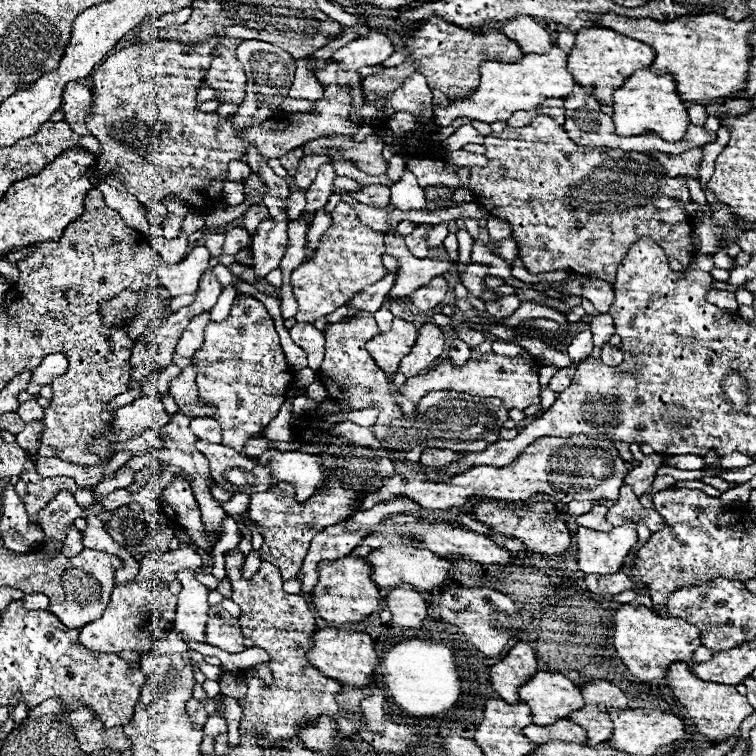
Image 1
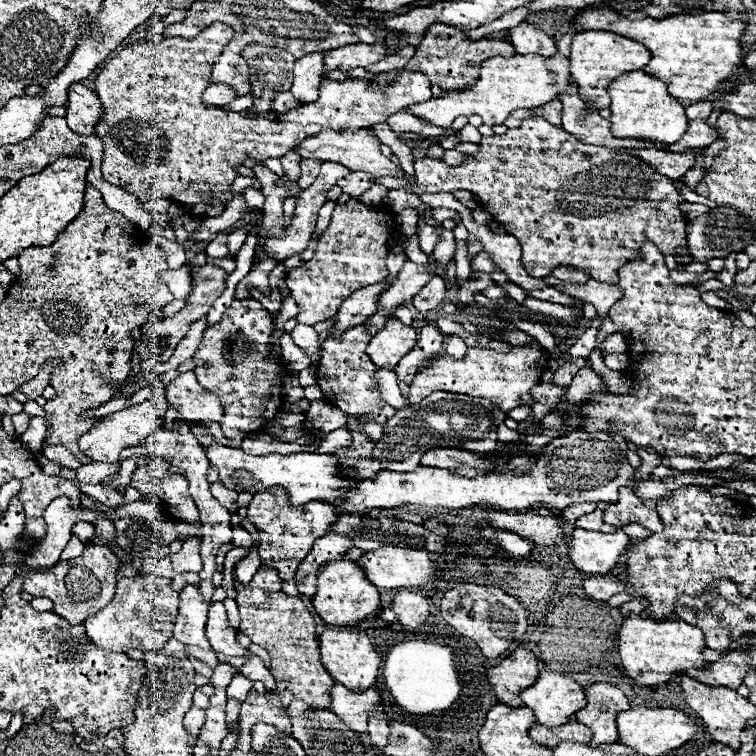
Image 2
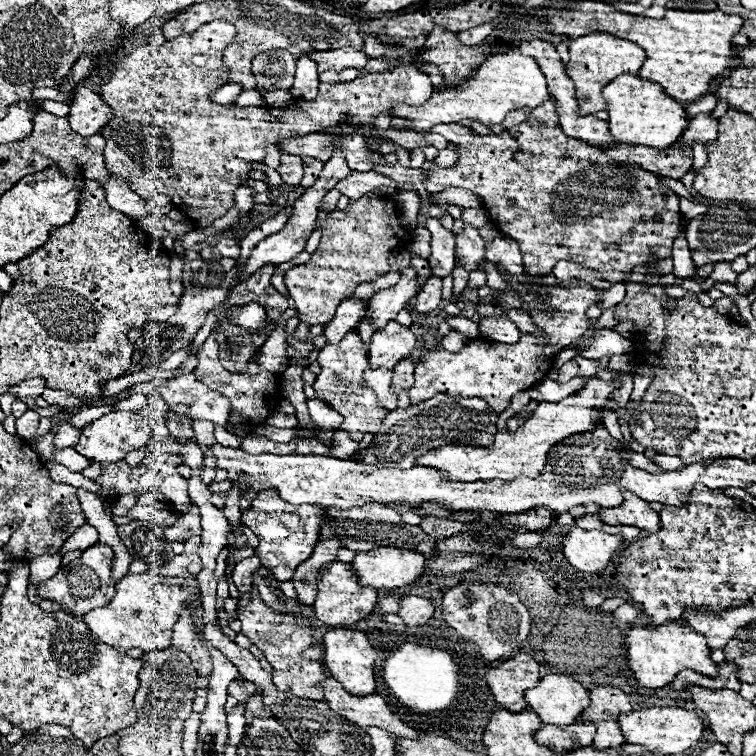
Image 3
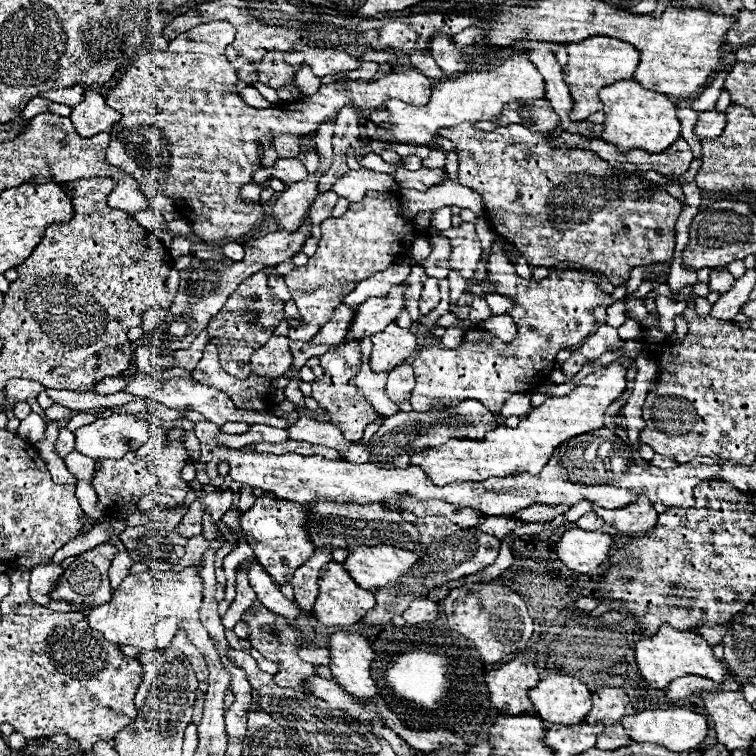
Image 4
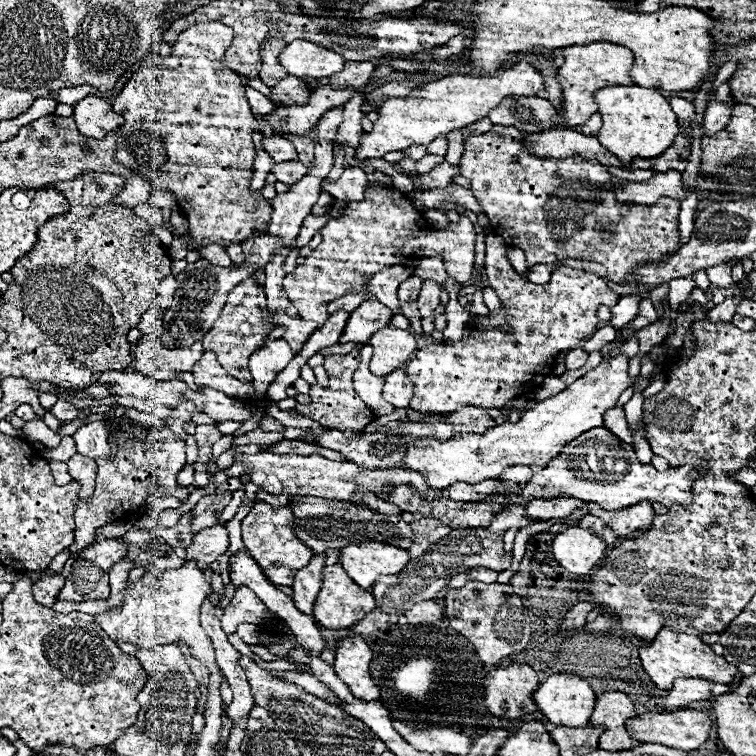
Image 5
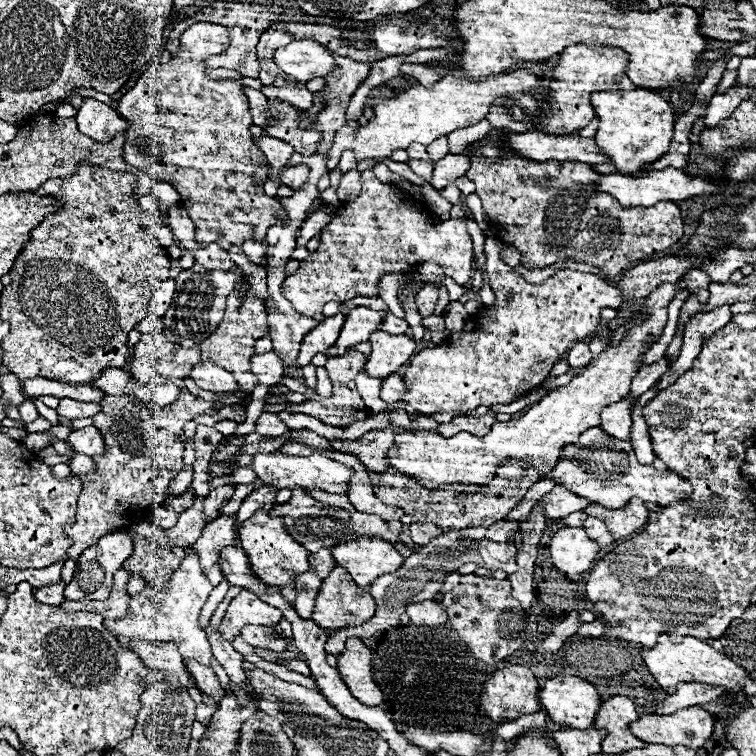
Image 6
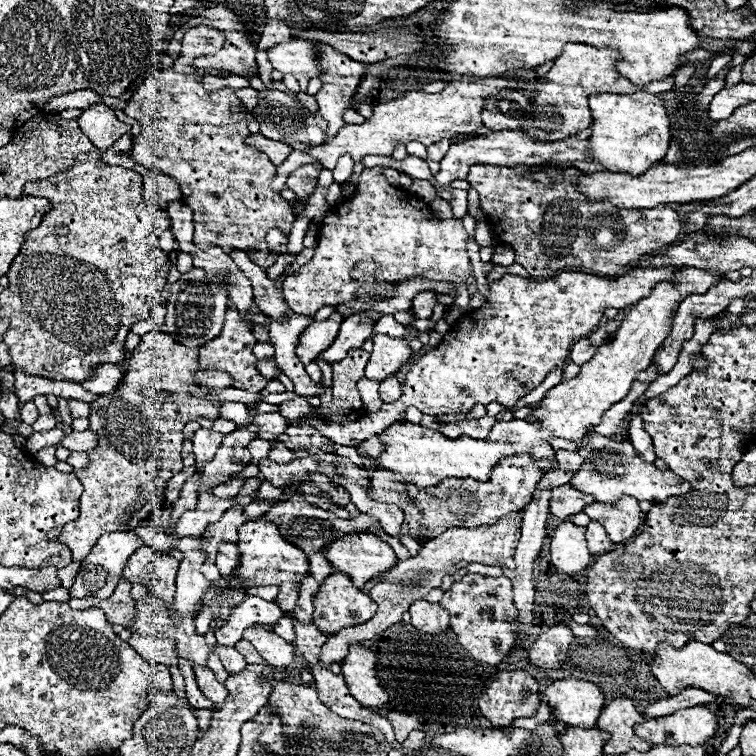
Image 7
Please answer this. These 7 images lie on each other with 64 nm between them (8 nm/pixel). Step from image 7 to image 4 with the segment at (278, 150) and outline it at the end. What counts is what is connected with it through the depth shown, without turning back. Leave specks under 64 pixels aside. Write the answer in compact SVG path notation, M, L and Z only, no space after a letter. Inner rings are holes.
M276 136L272 138L272 144L280 158L298 158L308 152L308 148L300 144L300 136Z

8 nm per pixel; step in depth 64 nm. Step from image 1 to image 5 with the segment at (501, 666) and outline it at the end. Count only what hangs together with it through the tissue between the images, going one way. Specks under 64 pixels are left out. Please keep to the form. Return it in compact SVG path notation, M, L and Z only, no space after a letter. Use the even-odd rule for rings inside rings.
M510 664L508 668L496 668L492 670L486 678L486 696L484 696L484 704L486 708L500 718L522 718L524 714L532 714L536 712L536 704L534 704L534 690L538 688L538 676L534 672L532 666L528 664Z

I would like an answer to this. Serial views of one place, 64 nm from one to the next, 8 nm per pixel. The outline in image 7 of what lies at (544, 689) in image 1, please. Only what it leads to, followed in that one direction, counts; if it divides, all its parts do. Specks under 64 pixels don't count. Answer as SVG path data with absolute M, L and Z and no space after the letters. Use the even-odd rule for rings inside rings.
M580 678L554 680L544 690L544 700L558 722L576 728L594 728L604 708L604 694L600 688Z

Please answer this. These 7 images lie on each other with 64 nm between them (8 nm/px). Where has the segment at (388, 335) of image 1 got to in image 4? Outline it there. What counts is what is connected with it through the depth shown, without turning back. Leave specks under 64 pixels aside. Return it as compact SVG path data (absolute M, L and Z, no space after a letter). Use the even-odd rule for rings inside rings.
M388 324L382 332L372 336L374 348L370 354L370 366L374 372L390 372L392 368L406 362L416 350L416 336L410 330Z

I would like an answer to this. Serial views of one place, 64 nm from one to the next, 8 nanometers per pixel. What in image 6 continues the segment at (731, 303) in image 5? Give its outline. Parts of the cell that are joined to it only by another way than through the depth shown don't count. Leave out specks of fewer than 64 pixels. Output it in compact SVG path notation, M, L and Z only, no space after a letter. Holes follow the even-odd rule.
M722 306L722 308L714 308L712 312L706 314L694 314L690 318L690 322L684 326L684 344L682 344L682 352L678 356L678 360L674 364L670 364L670 370L658 380L658 390L668 388L670 384L676 382L676 378L680 374L686 372L686 368L692 366L694 358L698 356L698 352L702 350L702 338L710 336L714 330L726 326L732 320L732 312L730 306Z

